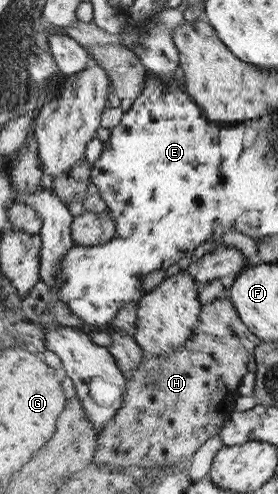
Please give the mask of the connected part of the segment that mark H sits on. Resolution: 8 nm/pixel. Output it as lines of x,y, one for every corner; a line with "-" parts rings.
230,294
204,305
197,332
180,351
167,355
151,355
146,352
138,369
126,371
129,392
126,394
124,407
99,435
94,465
150,469
174,464
189,466
202,446
222,433
225,423
231,418
234,401
238,397
236,391
242,377
248,373
248,361
258,345
260,339
241,321

